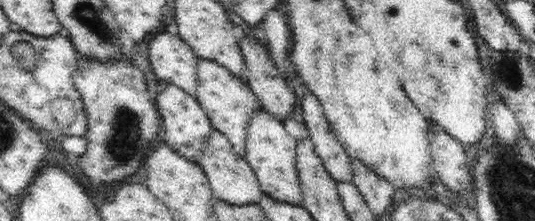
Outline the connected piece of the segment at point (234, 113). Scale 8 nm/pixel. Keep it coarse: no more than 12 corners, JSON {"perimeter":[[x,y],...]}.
{"perimeter":[[200,60],[196,99],[213,130],[245,159],[262,110],[241,78]]}

